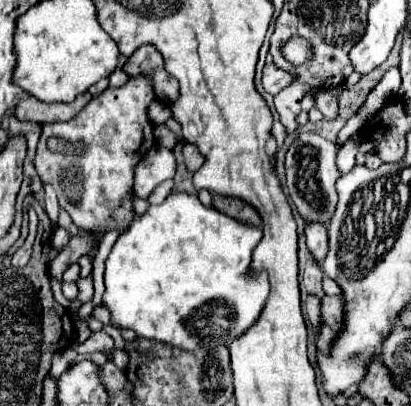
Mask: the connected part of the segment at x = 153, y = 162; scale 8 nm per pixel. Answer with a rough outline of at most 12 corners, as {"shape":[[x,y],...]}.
{"shape":[[154,147],[136,169],[136,195],[172,179],[176,159],[170,149]]}

